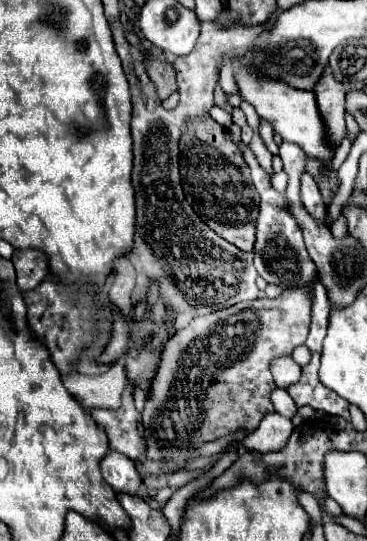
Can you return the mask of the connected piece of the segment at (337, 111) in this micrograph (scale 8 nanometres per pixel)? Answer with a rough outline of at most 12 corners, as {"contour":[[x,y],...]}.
{"contour":[[326,68],[314,92],[330,140],[344,136],[342,82]]}

